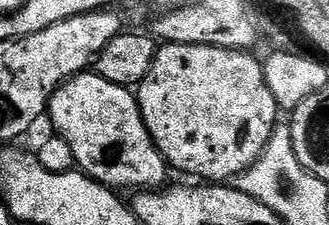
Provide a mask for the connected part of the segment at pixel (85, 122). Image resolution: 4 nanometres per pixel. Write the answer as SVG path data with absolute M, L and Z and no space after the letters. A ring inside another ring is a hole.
M96 72L76 74L73 78L68 78L51 96L47 122L57 129L54 130L56 137L71 144L71 152L77 161L76 169L88 174L96 182L101 182L110 190L144 192L166 185L165 177L171 174L170 167L159 152L159 148L151 140L137 103L137 95L130 87L111 84L111 80L103 80L103 76Z

